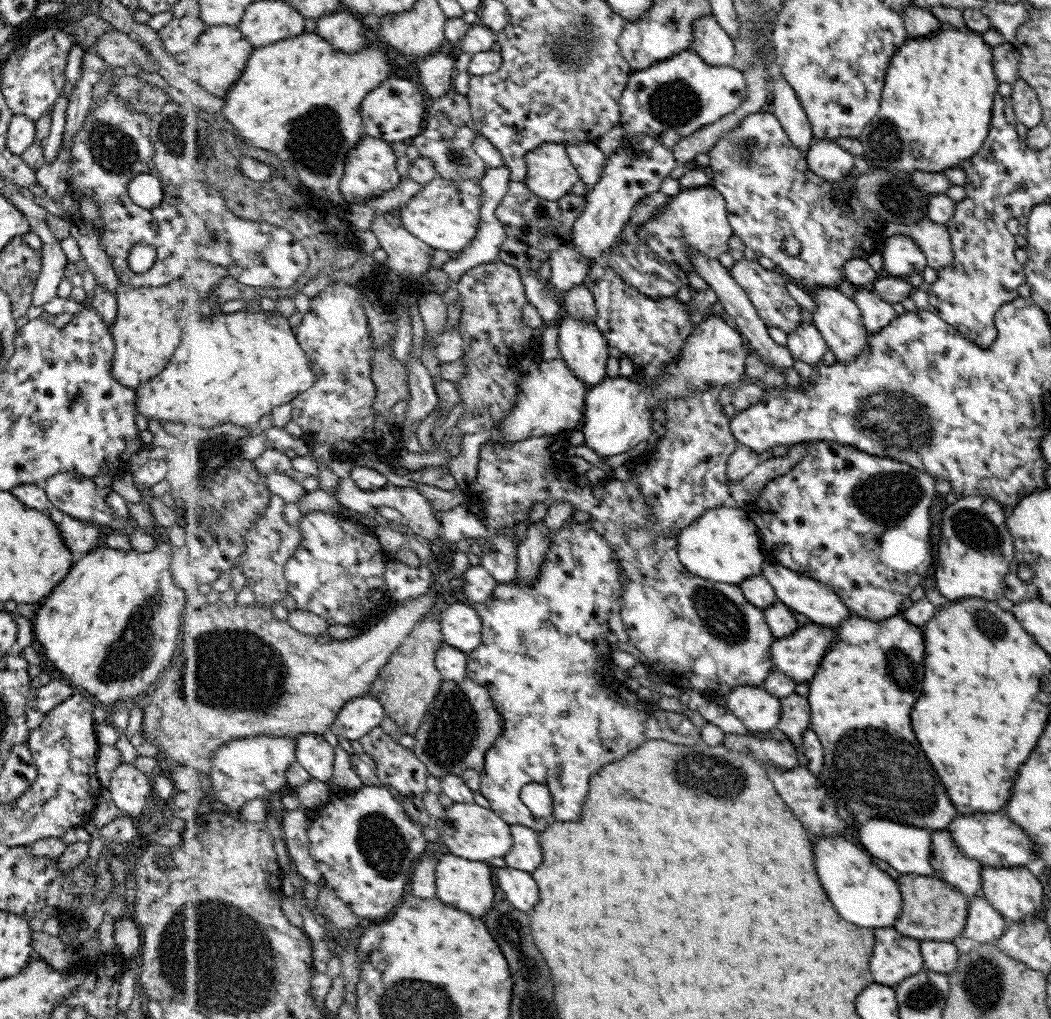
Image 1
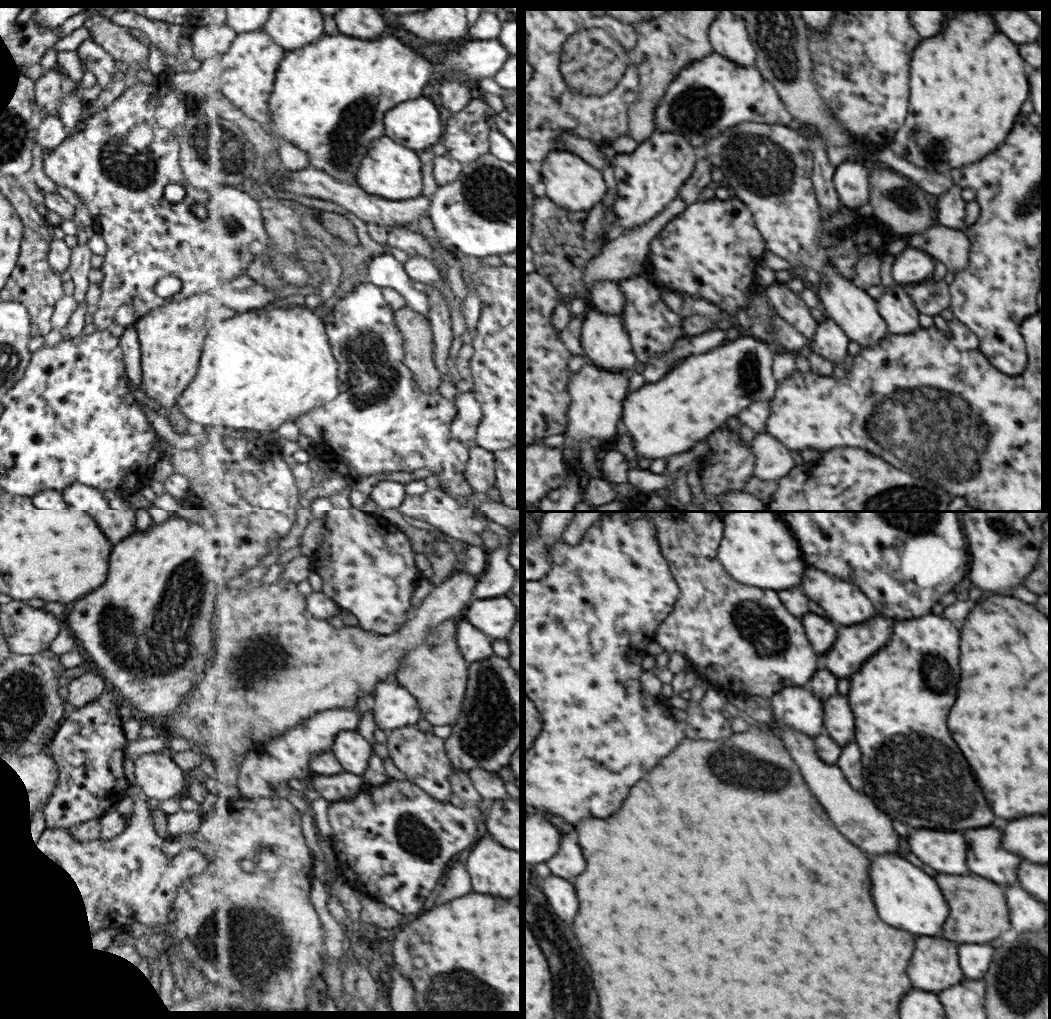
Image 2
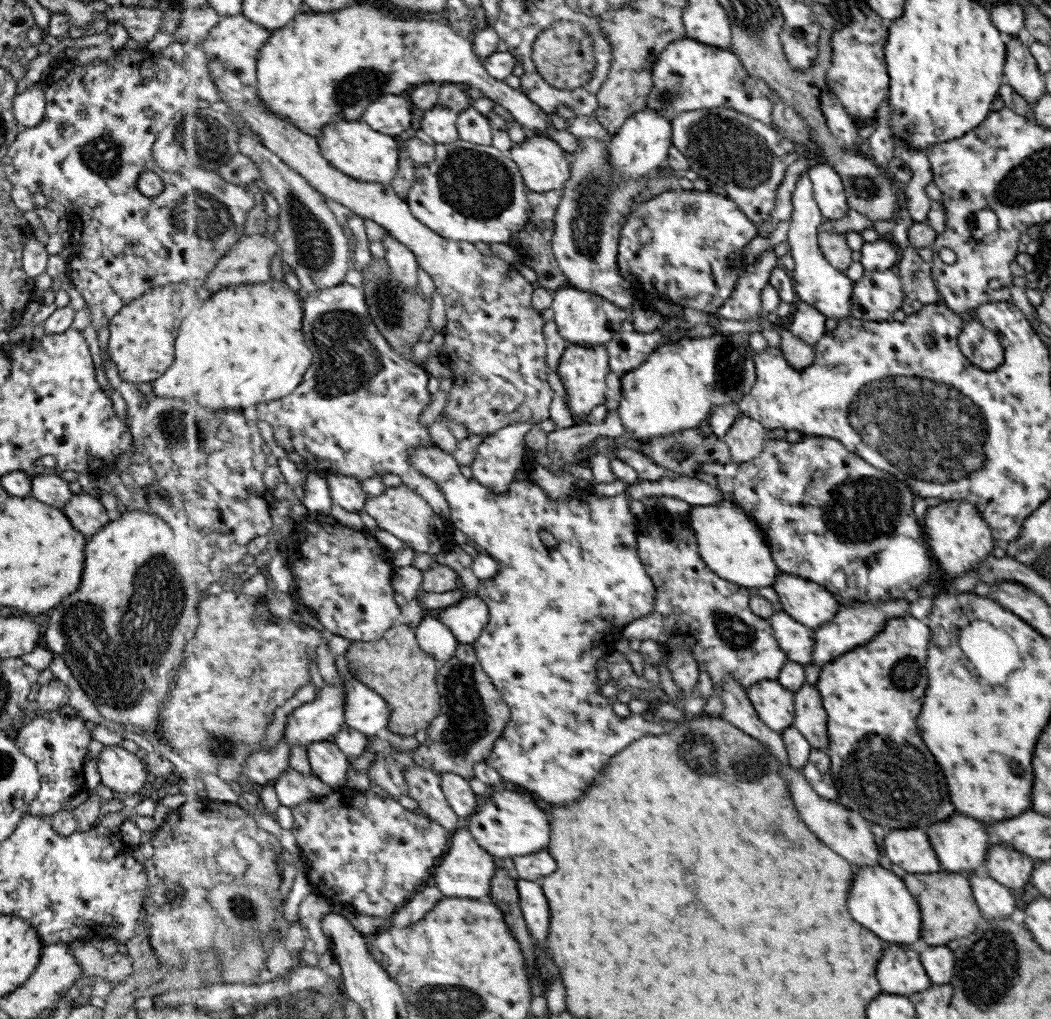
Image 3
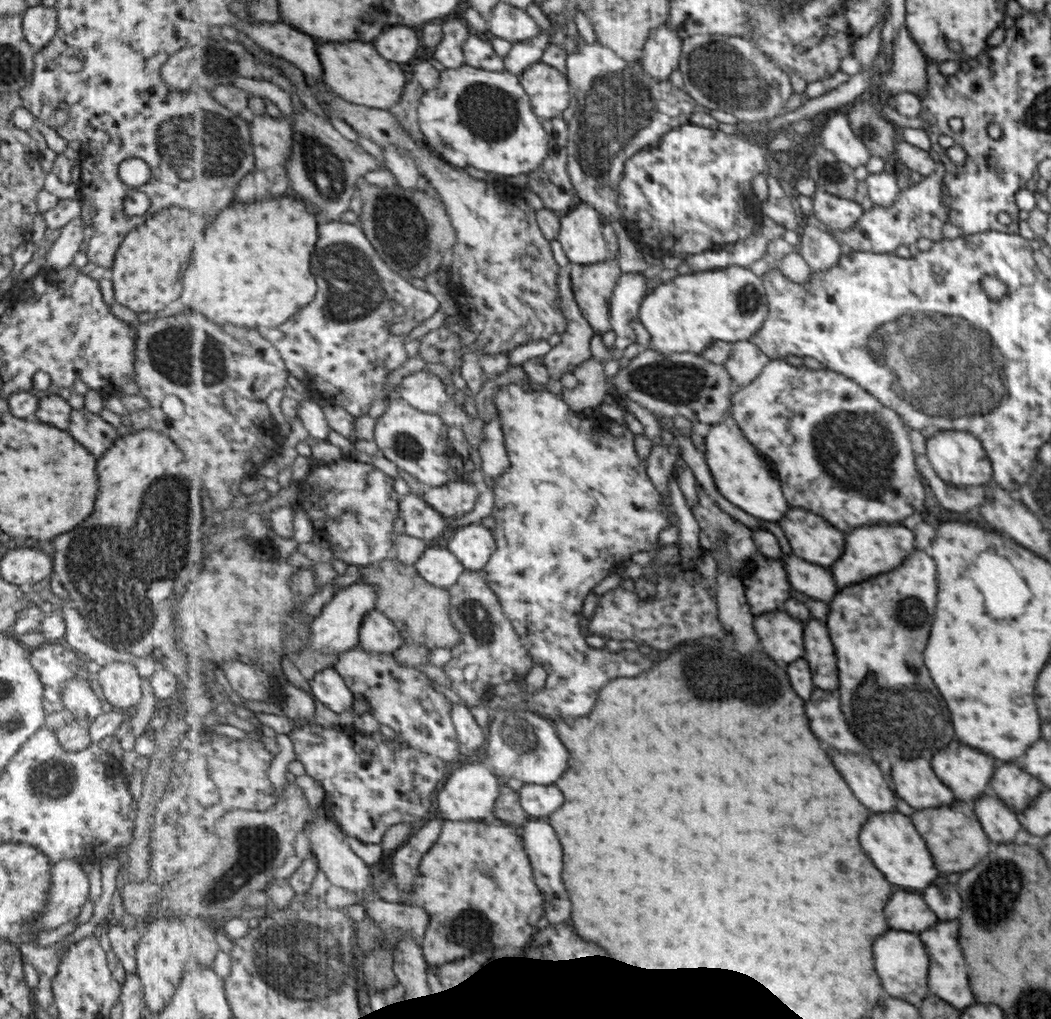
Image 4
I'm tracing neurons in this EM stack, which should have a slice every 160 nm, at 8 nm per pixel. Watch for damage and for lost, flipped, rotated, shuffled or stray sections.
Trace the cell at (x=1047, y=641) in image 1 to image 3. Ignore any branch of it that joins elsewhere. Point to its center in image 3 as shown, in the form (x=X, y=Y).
(x=1027, y=604)

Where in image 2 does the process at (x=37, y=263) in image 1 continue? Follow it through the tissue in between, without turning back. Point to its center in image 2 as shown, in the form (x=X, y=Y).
(x=32, y=283)

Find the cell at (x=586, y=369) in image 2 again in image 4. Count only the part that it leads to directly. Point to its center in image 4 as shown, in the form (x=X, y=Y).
(x=594, y=285)

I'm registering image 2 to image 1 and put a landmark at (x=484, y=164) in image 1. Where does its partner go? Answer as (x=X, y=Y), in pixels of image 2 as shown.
(x=508, y=173)

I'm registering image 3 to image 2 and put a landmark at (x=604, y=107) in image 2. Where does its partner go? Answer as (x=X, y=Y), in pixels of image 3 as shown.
(x=581, y=96)

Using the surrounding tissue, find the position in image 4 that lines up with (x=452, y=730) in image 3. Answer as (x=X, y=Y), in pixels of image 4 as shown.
(x=456, y=660)

